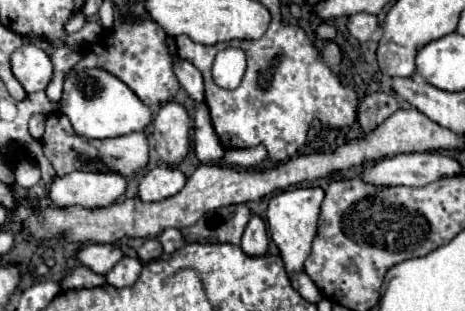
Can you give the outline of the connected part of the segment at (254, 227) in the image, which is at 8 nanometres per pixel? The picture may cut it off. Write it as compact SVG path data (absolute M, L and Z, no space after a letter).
M251 216L241 240L243 252L249 256L261 256L267 252L267 246L269 246L269 238L267 238L265 222L259 216Z

